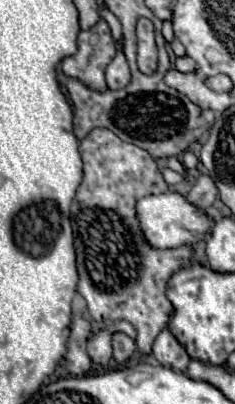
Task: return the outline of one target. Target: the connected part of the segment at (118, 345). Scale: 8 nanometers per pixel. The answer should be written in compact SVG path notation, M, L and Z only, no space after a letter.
M117 331L113 333L113 357L117 359L117 363L127 361L135 351L135 341L131 337L127 337L125 333Z

